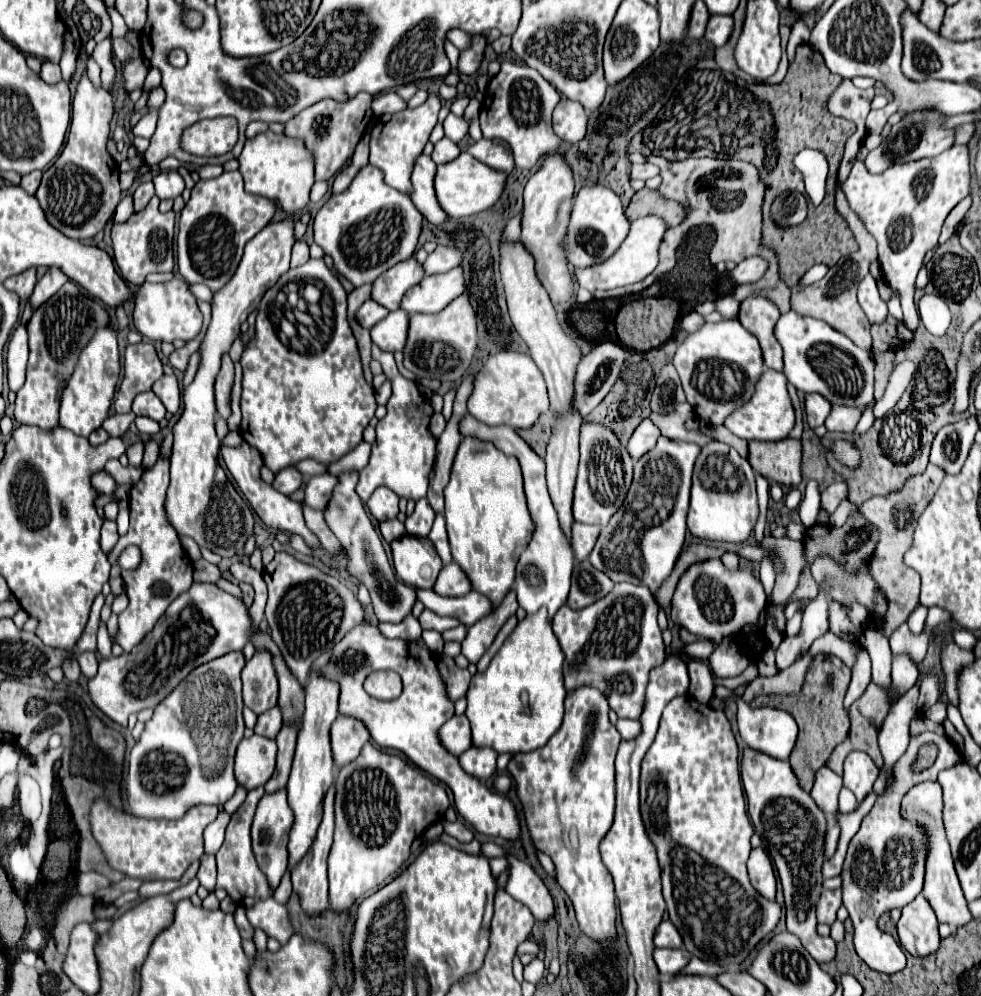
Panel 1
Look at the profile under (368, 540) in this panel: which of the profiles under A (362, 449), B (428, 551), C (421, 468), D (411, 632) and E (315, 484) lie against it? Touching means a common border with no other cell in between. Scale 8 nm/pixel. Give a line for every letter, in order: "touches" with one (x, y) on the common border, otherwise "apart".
A: touches (348, 470)
B: touches (401, 579)
C: touches (356, 490)
D: touches (395, 622)
E: touches (331, 493)

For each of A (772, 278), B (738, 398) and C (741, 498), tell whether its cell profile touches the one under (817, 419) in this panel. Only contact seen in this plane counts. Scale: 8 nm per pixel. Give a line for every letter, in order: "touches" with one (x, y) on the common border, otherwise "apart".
A: apart
B: apart
C: apart

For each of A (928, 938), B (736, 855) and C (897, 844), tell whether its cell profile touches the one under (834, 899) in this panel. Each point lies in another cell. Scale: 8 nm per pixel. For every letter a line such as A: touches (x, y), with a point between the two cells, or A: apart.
A: apart
B: apart
C: touches (841, 896)

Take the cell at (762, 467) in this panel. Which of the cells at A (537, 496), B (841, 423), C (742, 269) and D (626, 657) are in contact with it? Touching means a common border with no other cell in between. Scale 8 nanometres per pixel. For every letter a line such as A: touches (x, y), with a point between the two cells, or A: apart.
A: apart
B: apart
C: apart
D: apart

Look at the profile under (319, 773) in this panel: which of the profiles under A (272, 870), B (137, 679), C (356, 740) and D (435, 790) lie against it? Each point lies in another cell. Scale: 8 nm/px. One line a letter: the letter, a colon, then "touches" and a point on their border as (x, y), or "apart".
A: touches (290, 827)
B: touches (304, 707)
C: touches (330, 743)
D: touches (333, 777)

